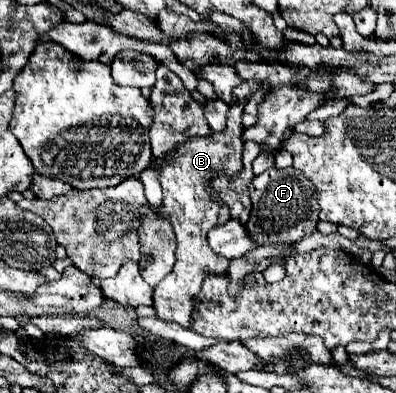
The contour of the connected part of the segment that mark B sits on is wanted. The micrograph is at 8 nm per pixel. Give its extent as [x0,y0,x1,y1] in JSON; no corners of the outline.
[153,78,261,326]

